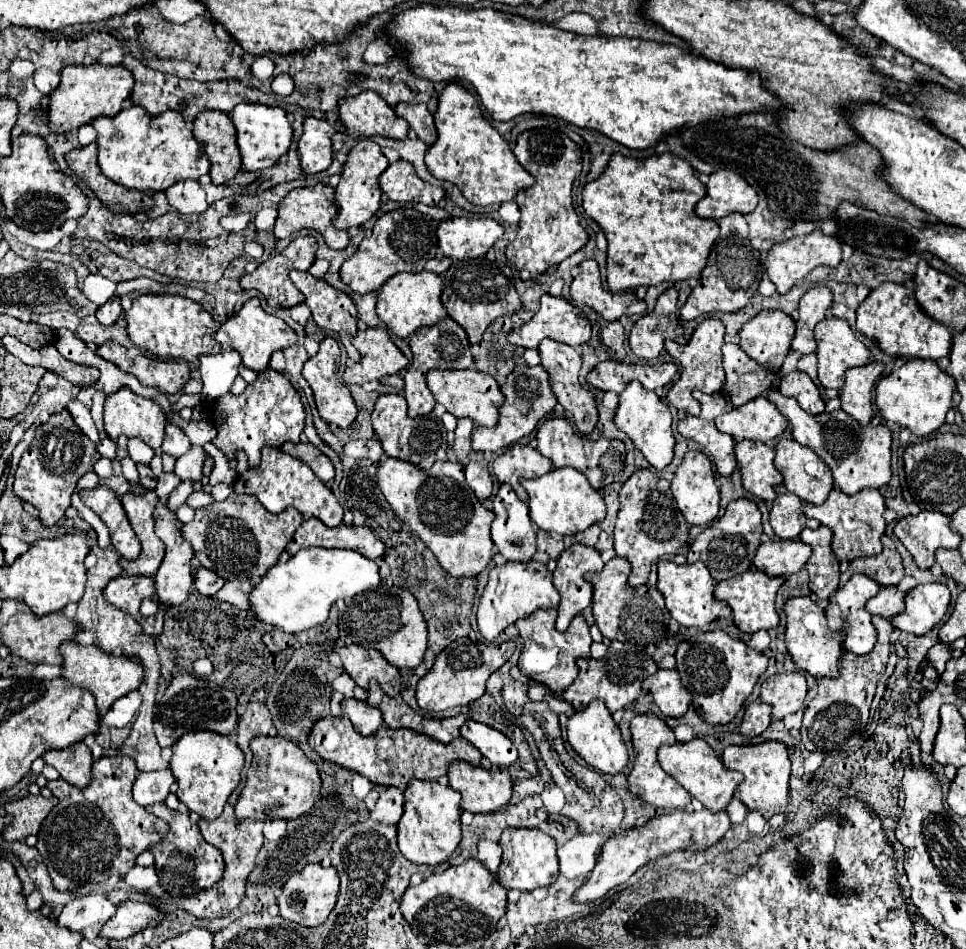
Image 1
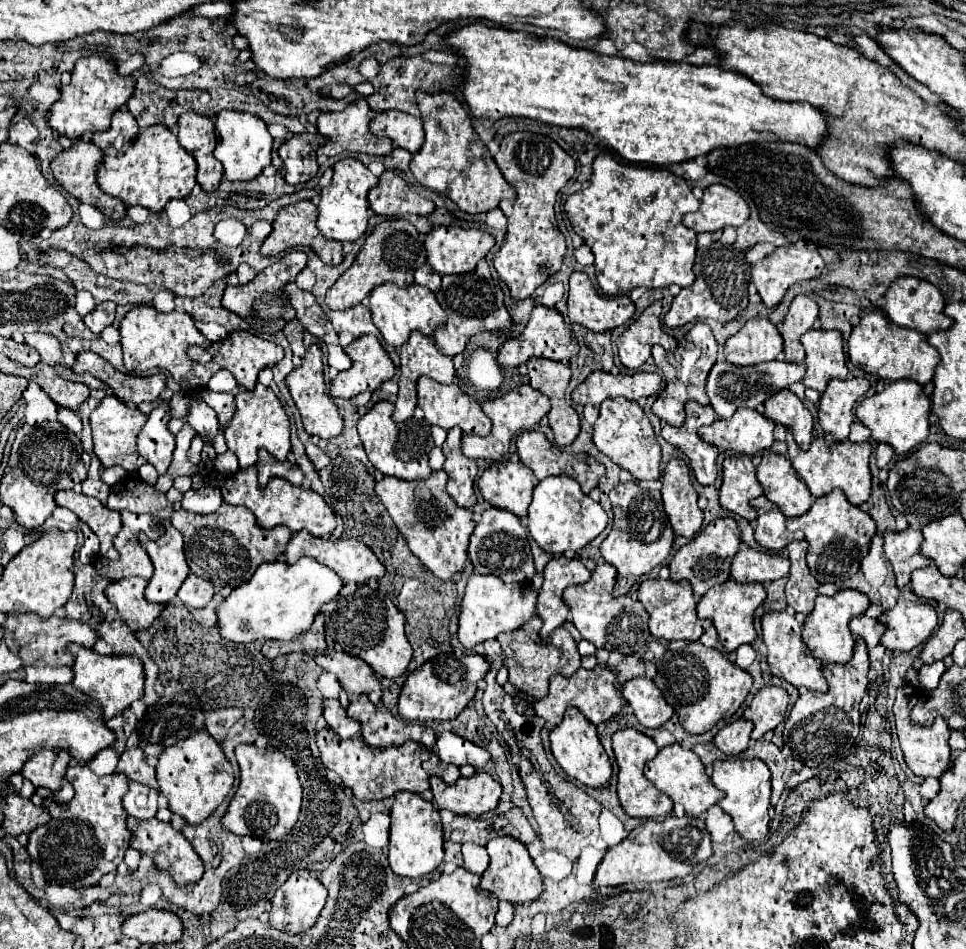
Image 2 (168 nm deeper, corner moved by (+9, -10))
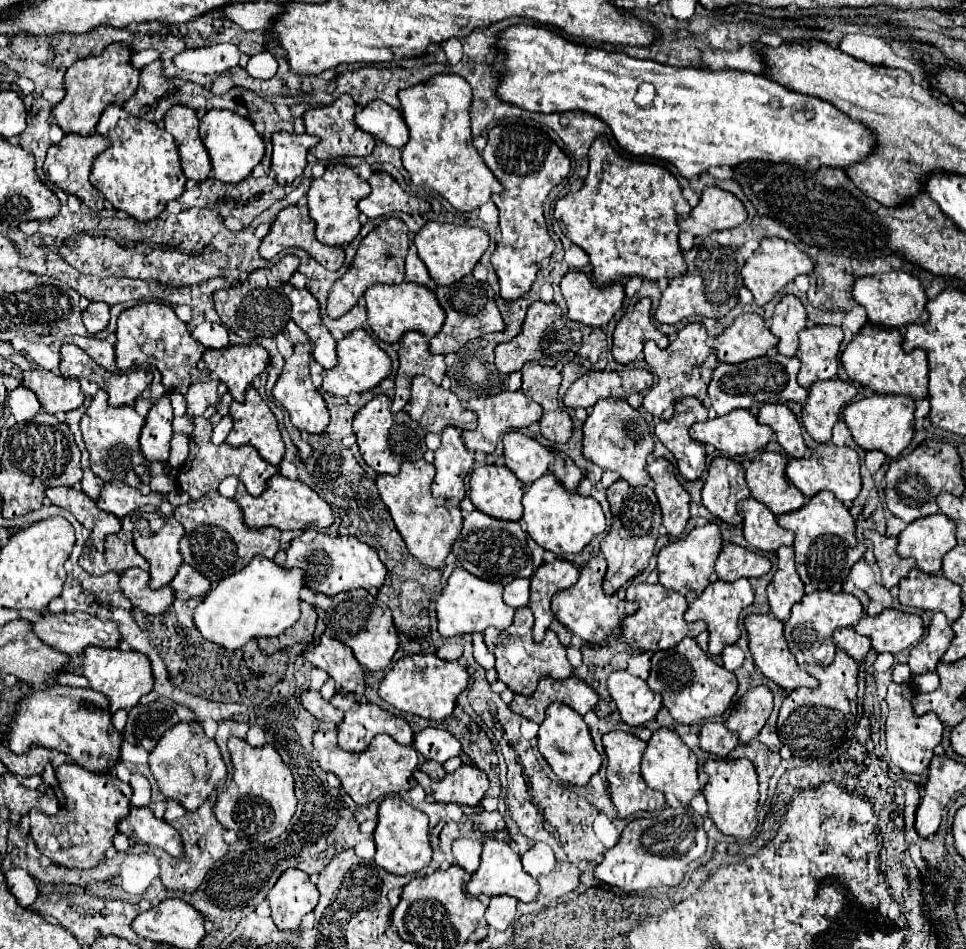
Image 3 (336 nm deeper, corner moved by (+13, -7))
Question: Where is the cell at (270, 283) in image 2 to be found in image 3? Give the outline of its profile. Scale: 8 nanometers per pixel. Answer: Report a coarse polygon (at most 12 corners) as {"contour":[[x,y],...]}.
{"contour":[[284,256],[244,284],[214,292],[222,324],[244,340],[274,338],[290,320]]}

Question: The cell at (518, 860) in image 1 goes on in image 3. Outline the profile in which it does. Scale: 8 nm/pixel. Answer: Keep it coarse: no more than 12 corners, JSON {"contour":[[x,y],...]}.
{"contour":[[488,838],[470,896],[532,902],[538,882],[508,842]]}

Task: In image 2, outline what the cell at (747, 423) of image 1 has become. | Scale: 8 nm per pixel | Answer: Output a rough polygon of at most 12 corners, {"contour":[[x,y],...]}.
{"contour":[[738,409],[698,429],[716,447],[742,455],[774,443],[774,421]]}

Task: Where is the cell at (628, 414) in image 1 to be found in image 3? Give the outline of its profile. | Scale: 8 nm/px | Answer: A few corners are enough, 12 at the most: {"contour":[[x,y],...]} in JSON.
{"contour":[[604,398],[584,422],[582,456],[630,486],[650,482],[648,424]]}

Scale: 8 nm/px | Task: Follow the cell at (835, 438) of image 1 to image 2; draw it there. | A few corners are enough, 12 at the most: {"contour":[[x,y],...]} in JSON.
{"contour":[[788,429],[792,467],[814,497],[872,491],[872,445],[814,437],[802,451]]}

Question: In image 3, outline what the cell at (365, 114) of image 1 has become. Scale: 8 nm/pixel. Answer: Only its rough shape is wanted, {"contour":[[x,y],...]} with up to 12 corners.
{"contour":[[348,94],[304,112],[318,160],[368,156],[374,138],[354,124]]}

